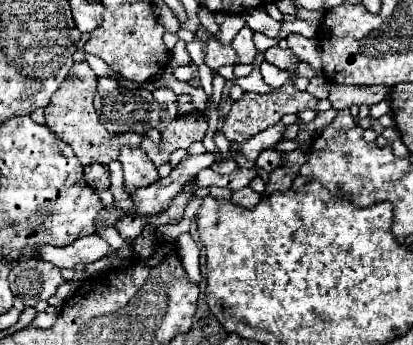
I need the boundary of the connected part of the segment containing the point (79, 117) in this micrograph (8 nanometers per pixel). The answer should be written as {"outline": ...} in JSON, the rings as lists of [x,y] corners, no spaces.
{"outline":[[[88,62],[74,64],[72,70],[68,72],[66,80],[60,84],[60,88],[52,96],[50,104],[46,106],[48,128],[62,142],[66,142],[66,144],[70,144],[74,148],[74,154],[76,154],[76,158],[78,158],[78,162],[82,166],[92,166],[94,162],[108,164],[108,160],[118,160],[122,146],[140,146],[140,142],[142,142],[142,136],[138,136],[134,132],[110,134],[104,128],[104,124],[102,124],[102,120],[100,120],[100,116],[98,116],[98,112],[94,108],[96,88],[98,88],[98,76],[90,68],[90,64]]]}

